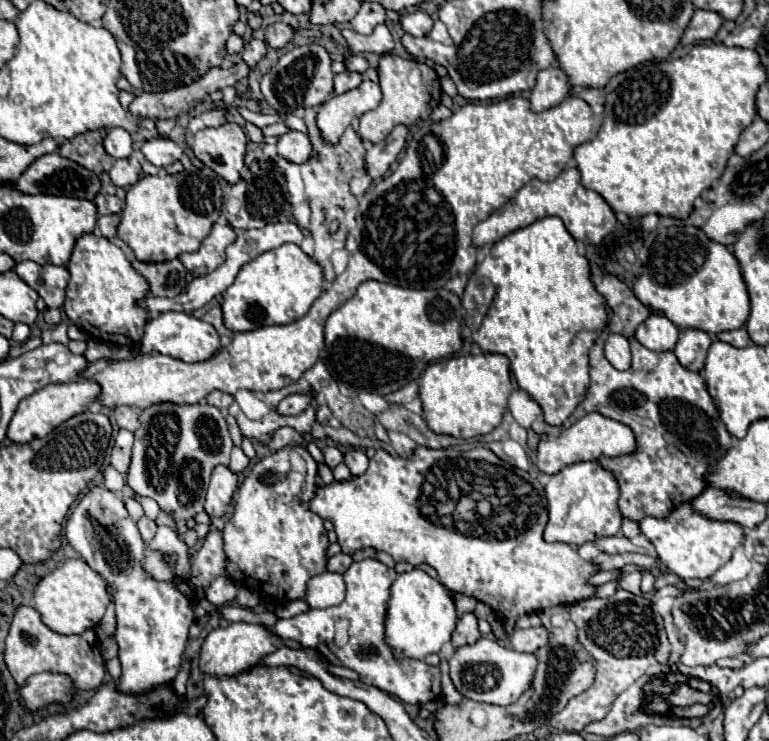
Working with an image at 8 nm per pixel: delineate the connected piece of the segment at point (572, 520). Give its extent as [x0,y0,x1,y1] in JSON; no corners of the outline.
[544,461,622,547]

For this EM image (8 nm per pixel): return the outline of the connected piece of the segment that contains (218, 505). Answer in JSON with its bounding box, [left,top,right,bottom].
[206,465,238,517]

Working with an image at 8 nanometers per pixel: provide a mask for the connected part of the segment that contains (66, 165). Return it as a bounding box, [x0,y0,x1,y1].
[14,153,100,201]

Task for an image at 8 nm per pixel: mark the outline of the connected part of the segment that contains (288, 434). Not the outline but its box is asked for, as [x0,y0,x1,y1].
[266,427,304,453]

